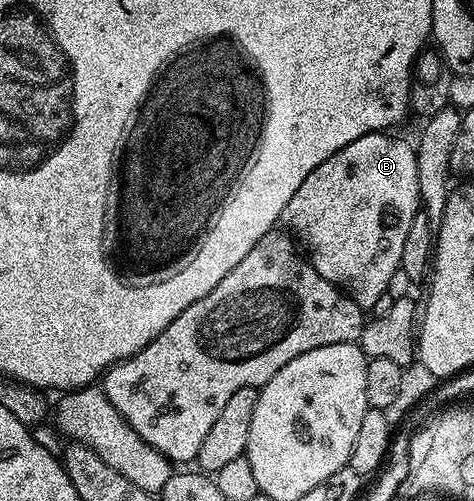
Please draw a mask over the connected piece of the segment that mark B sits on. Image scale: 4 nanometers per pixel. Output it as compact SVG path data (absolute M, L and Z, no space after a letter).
M370 133L359 137L359 141L351 141L351 145L339 149L330 159L323 161L323 165L319 165L319 169L315 169L303 185L299 185L295 197L287 201L287 209L283 209L280 222L307 252L307 258L319 277L341 288L362 309L372 309L375 301L388 292L392 275L401 270L403 245L411 229L411 221L419 214L420 207L414 144L396 139L393 133Z

